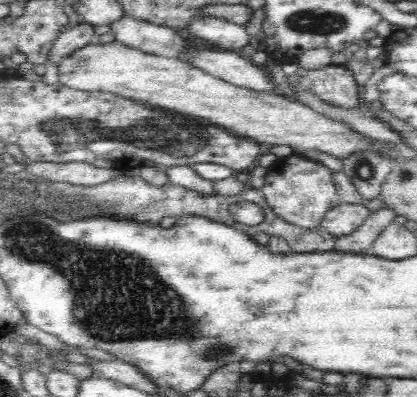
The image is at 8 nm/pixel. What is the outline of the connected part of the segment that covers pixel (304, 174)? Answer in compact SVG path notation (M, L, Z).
M301 153L277 158L266 170L260 190L277 217L297 227L313 229L320 226L325 213L341 204L341 200L333 181L333 171L318 161L299 155Z

